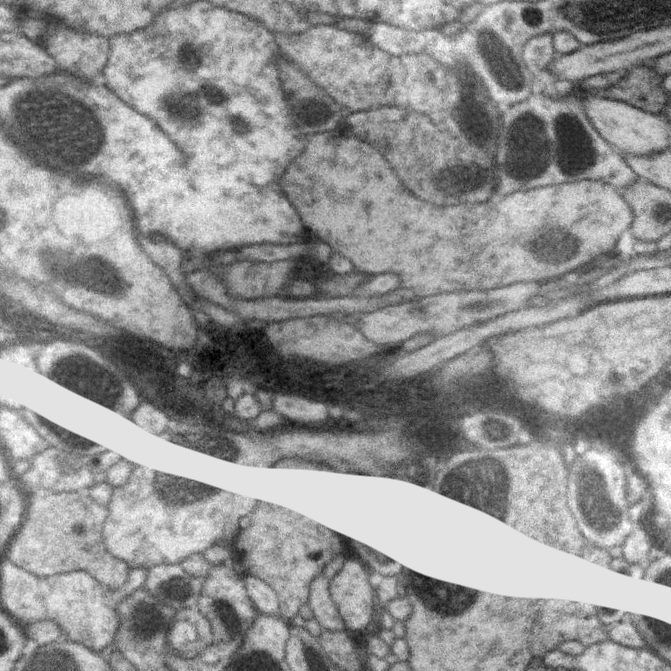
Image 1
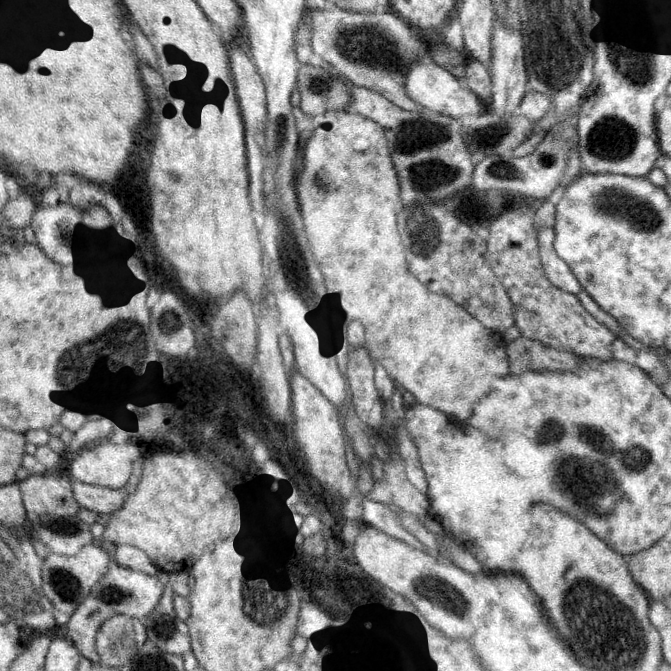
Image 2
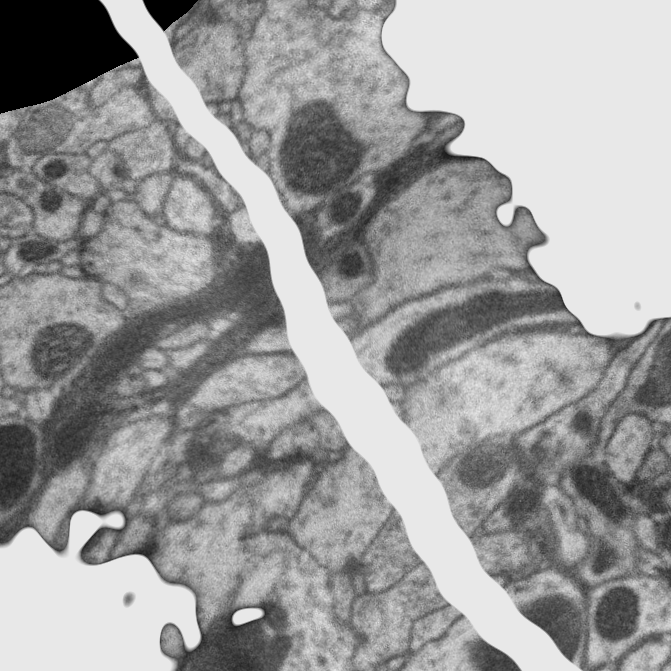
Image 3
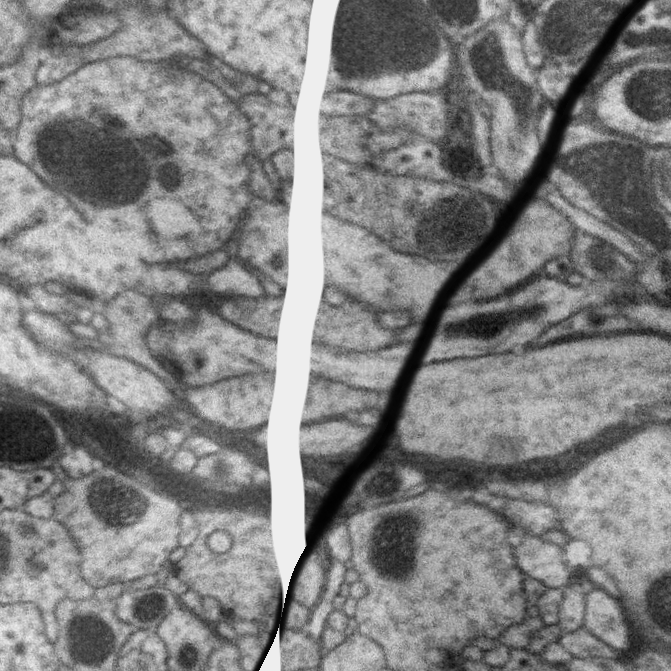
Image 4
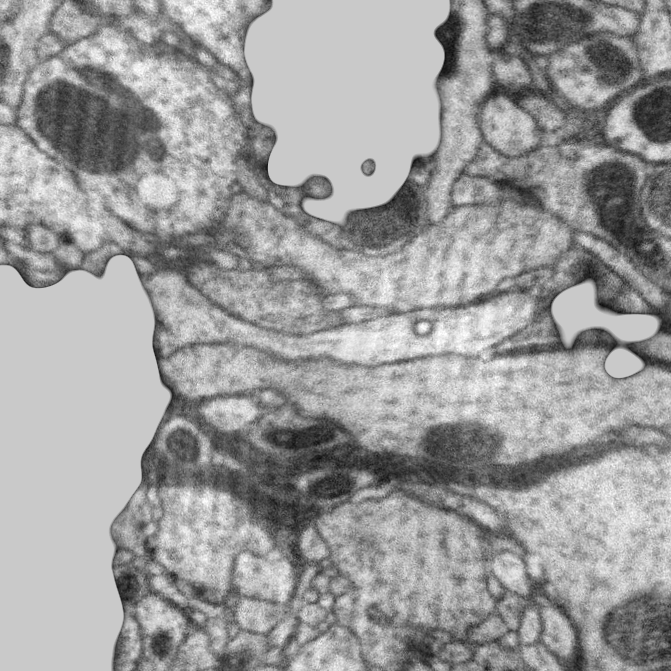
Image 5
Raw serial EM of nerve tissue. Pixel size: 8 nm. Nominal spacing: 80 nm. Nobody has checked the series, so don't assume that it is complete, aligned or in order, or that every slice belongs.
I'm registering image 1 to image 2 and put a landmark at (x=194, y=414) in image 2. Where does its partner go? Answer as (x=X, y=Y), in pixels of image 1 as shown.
(x=396, y=449)

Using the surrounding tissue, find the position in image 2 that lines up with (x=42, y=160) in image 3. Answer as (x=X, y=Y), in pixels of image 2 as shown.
(x=52, y=595)

